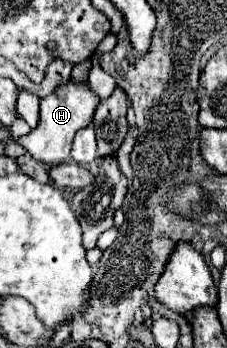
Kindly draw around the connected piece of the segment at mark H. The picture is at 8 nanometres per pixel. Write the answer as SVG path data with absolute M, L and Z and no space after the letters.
M72 77L56 87L56 93L50 93L48 97L40 99L40 121L34 131L30 131L26 137L18 139L18 143L44 167L58 165L62 161L70 159L70 149L72 149L72 139L78 129L84 129L92 123L96 105L98 105L98 95L88 87L86 81L74 81Z

